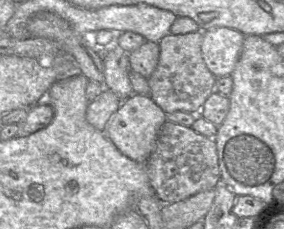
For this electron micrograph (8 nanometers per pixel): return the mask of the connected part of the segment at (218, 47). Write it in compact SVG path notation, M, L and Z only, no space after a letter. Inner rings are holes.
M228 27L203 31L203 60L216 78L232 74L241 54L244 37L241 32Z

